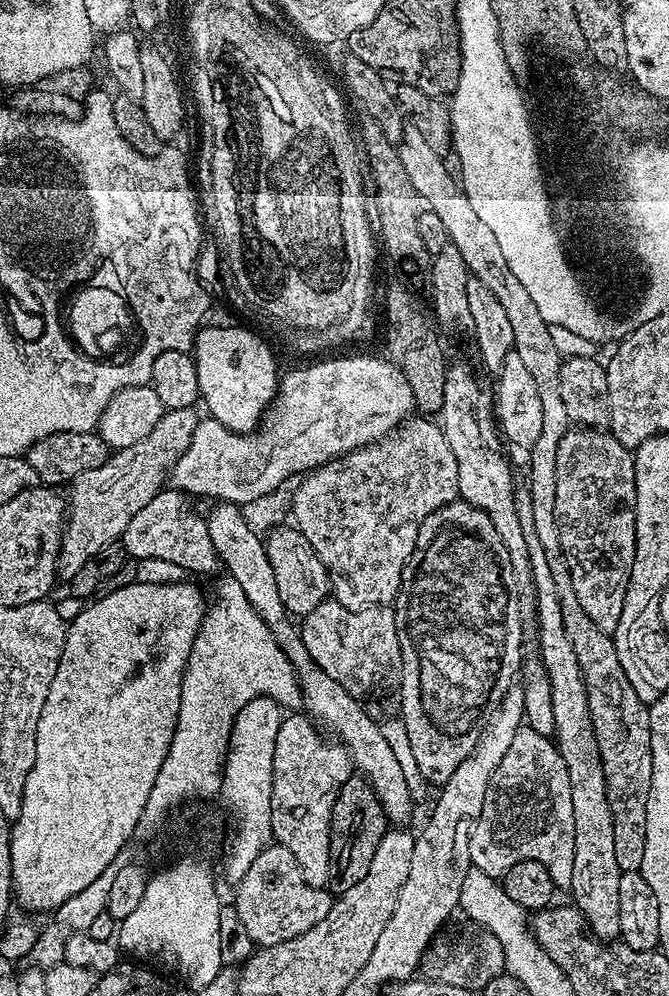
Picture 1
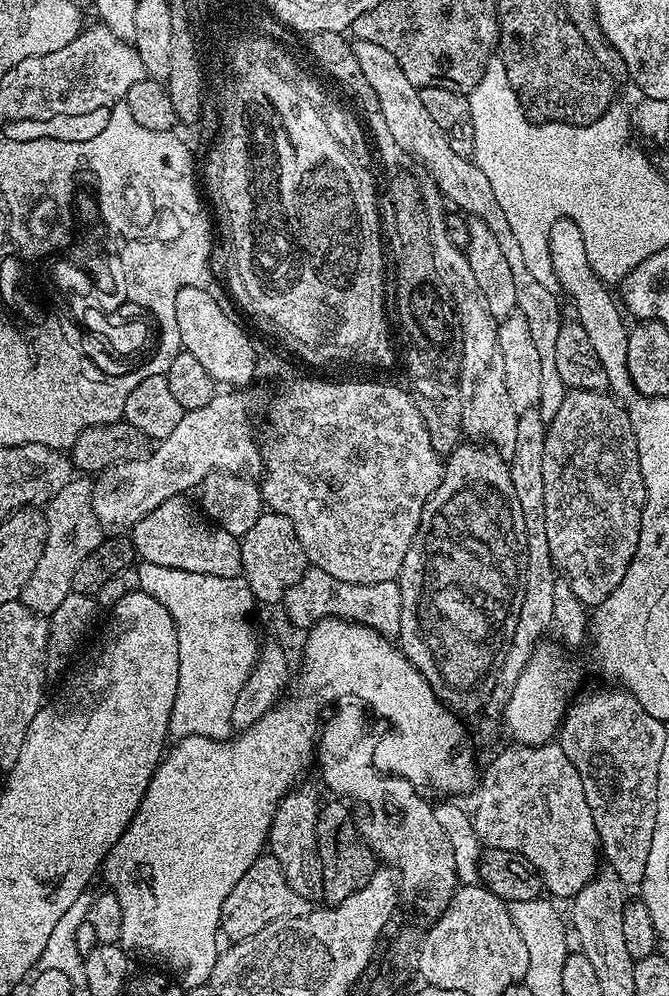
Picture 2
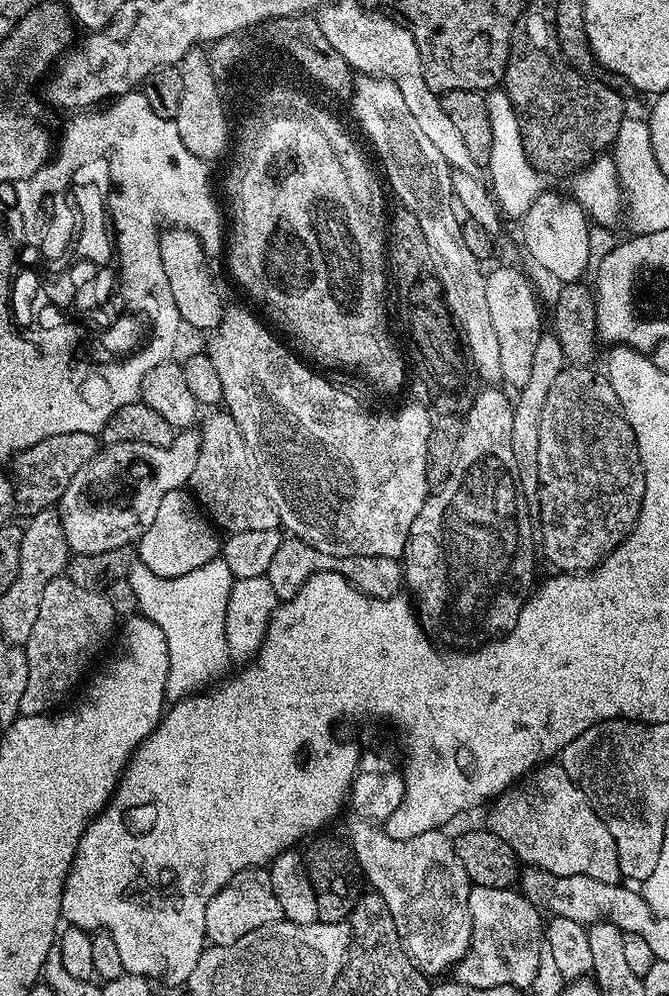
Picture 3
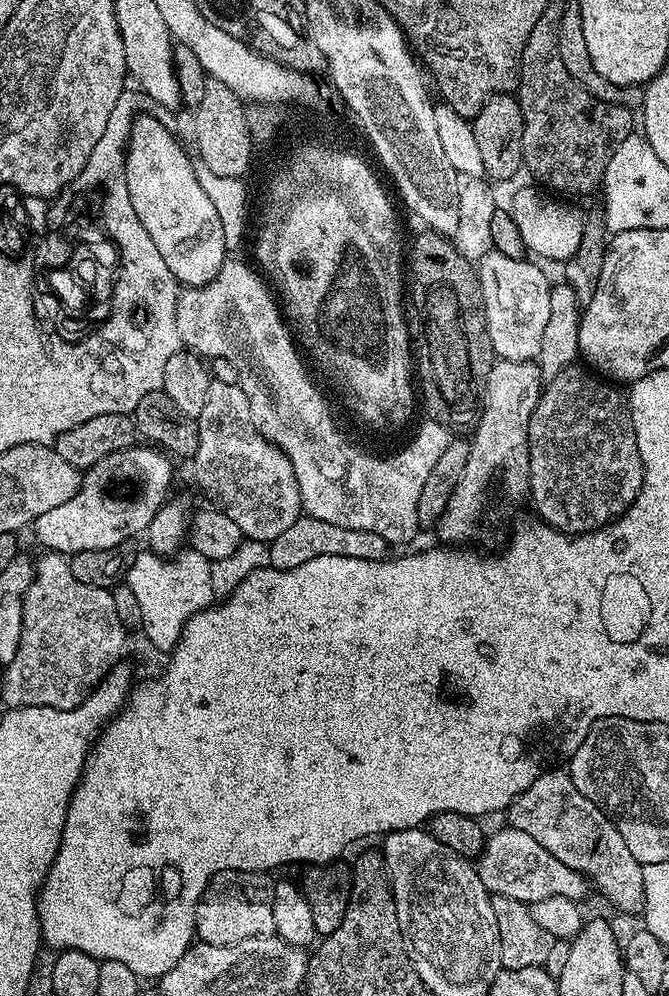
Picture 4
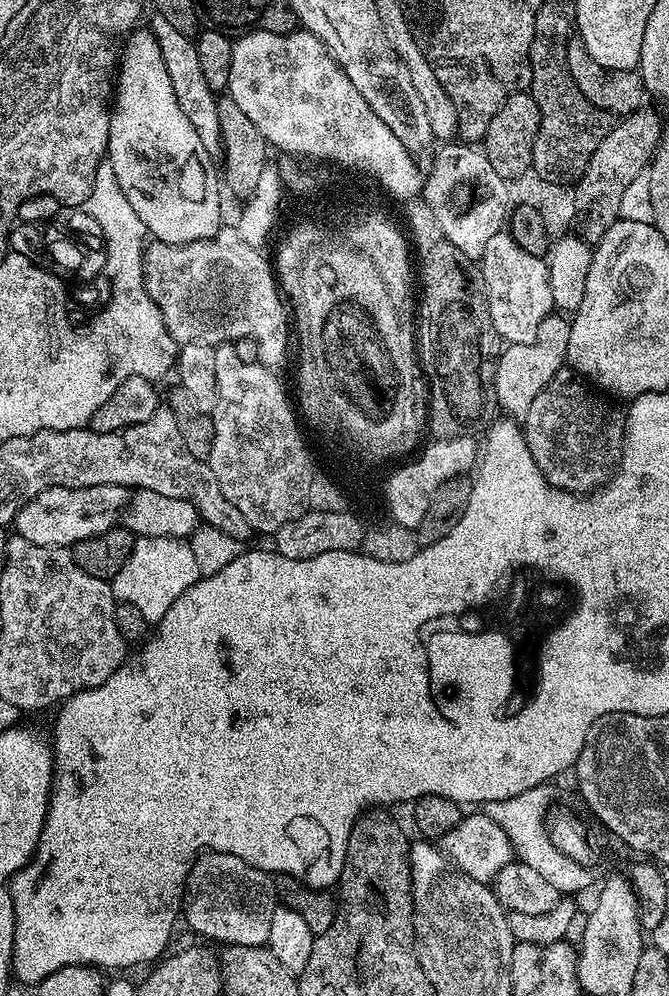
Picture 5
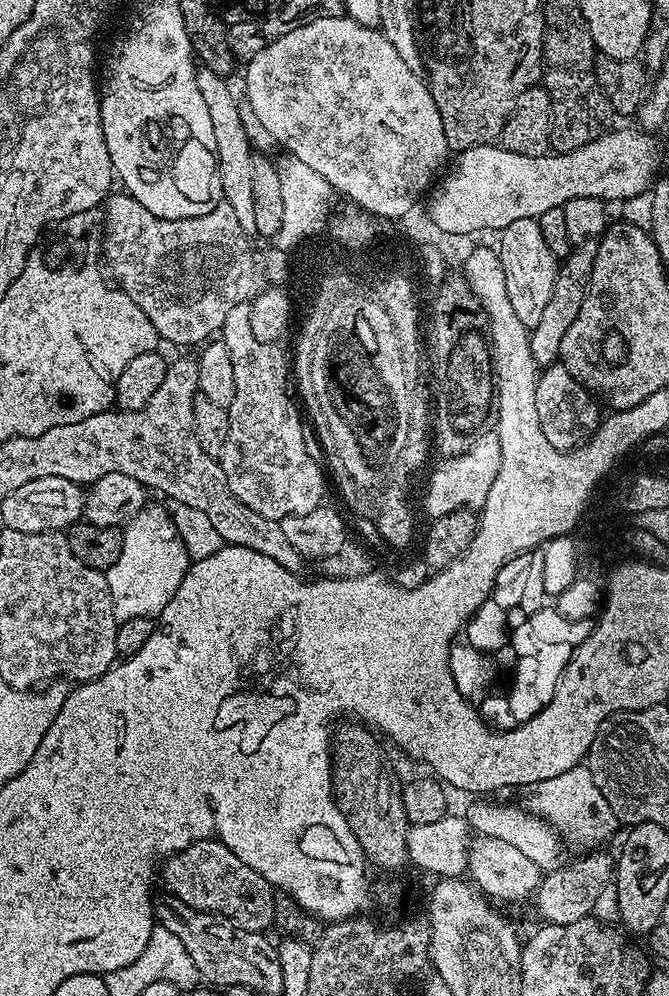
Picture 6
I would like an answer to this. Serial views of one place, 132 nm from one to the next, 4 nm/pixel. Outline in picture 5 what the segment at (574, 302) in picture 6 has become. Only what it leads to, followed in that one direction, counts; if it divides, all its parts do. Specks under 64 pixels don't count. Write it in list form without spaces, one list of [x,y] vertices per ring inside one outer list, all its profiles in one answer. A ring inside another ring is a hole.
[[[563,315],[547,316],[538,326],[538,334],[532,344],[508,344],[496,361],[494,400],[505,408],[512,418],[523,418],[530,410],[530,402],[542,394],[542,390],[565,367],[570,346],[570,323]]]

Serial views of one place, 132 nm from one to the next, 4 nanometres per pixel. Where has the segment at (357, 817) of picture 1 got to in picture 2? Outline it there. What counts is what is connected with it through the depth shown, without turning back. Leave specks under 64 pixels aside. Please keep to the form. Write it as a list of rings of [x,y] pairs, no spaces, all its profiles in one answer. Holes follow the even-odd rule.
[[[332,798],[329,804],[325,803],[319,814],[316,815],[316,845],[318,846],[318,858],[322,862],[322,894],[324,895],[323,903],[331,906],[346,902],[350,894],[358,894],[366,882],[376,873],[378,867],[378,857],[372,851],[368,841],[362,835],[361,825],[357,817],[352,817],[352,812],[347,808],[349,805],[343,799]]]

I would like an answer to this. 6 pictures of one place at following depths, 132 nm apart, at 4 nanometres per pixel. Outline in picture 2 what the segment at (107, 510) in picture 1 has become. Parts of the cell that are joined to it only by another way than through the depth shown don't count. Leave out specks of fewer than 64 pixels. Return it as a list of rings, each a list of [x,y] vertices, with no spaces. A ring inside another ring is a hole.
[[[73,478],[48,501],[43,513],[48,523],[48,533],[42,558],[38,558],[38,566],[34,566],[34,574],[30,574],[30,582],[26,582],[19,603],[31,612],[39,612],[41,616],[48,618],[73,592],[74,570],[82,566],[82,558],[86,558],[86,554],[90,554],[90,550],[94,550],[102,539],[102,529],[92,505],[92,480]]]

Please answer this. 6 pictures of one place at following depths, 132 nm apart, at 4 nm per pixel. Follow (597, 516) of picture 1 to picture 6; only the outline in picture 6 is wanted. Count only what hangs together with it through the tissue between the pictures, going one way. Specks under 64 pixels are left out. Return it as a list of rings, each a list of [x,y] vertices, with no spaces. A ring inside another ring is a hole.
[[[559,362],[547,365],[537,375],[534,406],[538,406],[538,422],[542,426],[542,434],[546,434],[546,442],[561,450],[579,449],[579,444],[586,438],[588,440],[600,427],[602,411],[596,397],[580,385],[574,374],[570,374],[570,370],[566,370],[566,366]]]

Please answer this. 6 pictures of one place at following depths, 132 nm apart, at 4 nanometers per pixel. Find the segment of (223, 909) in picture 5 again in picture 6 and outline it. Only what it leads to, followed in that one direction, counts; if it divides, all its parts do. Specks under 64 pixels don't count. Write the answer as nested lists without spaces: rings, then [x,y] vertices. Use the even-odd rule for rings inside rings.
[[[198,840],[183,852],[167,857],[162,864],[162,880],[168,883],[183,907],[192,908],[198,914],[215,912],[251,932],[267,933],[273,927],[276,892],[272,884],[258,870],[250,870],[220,840]]]

